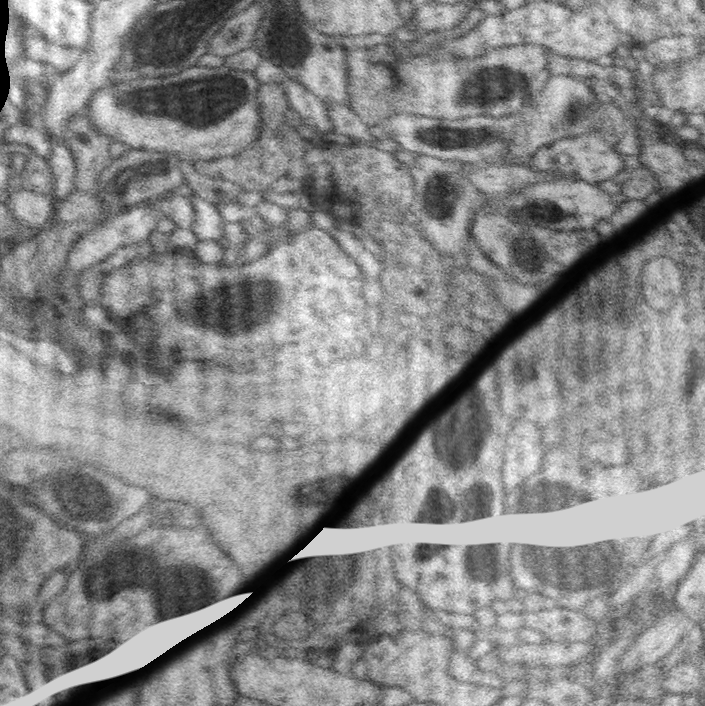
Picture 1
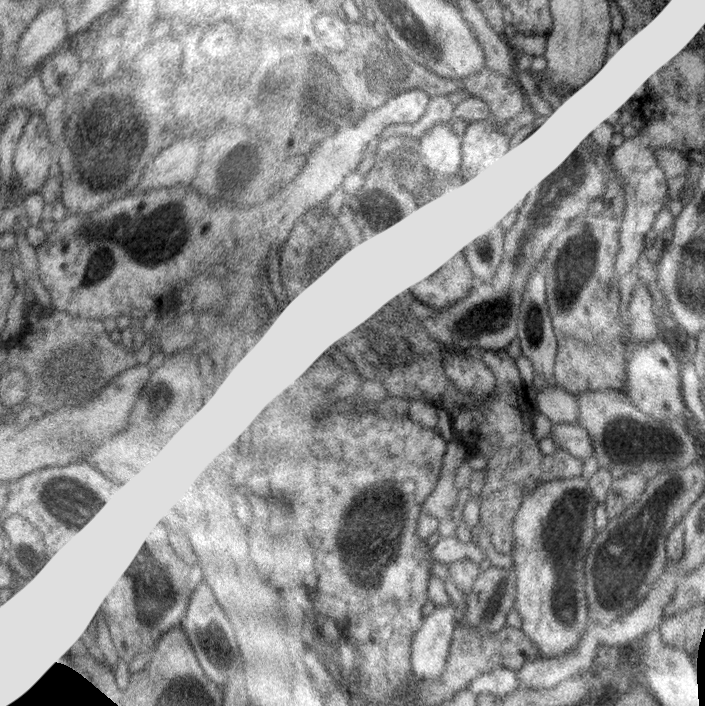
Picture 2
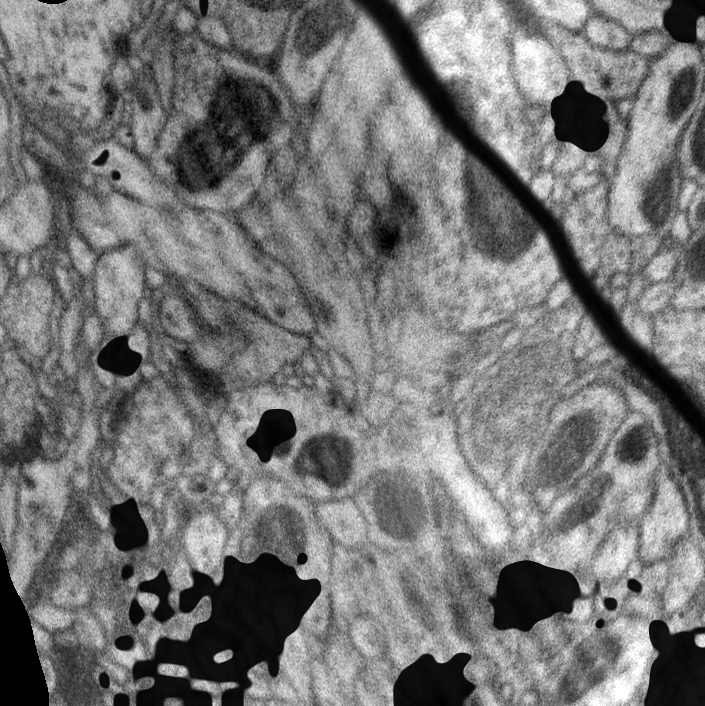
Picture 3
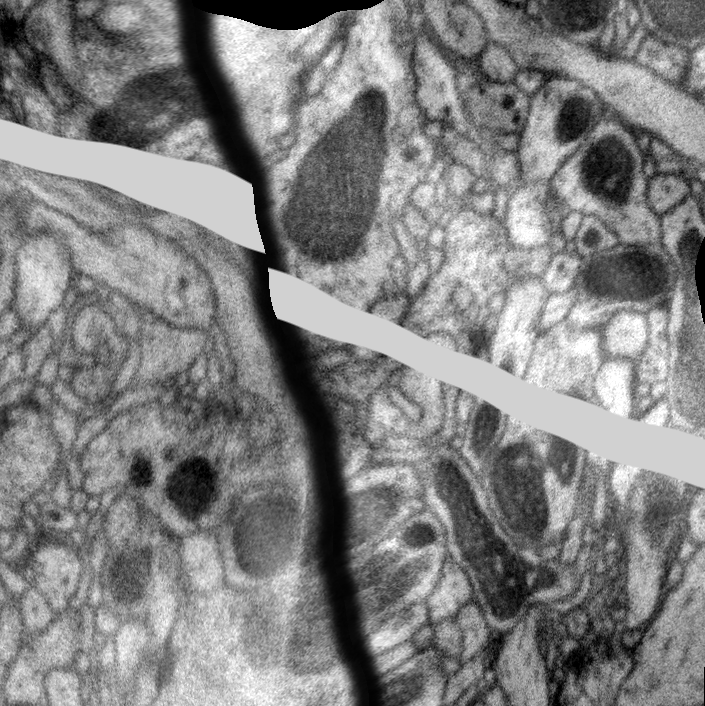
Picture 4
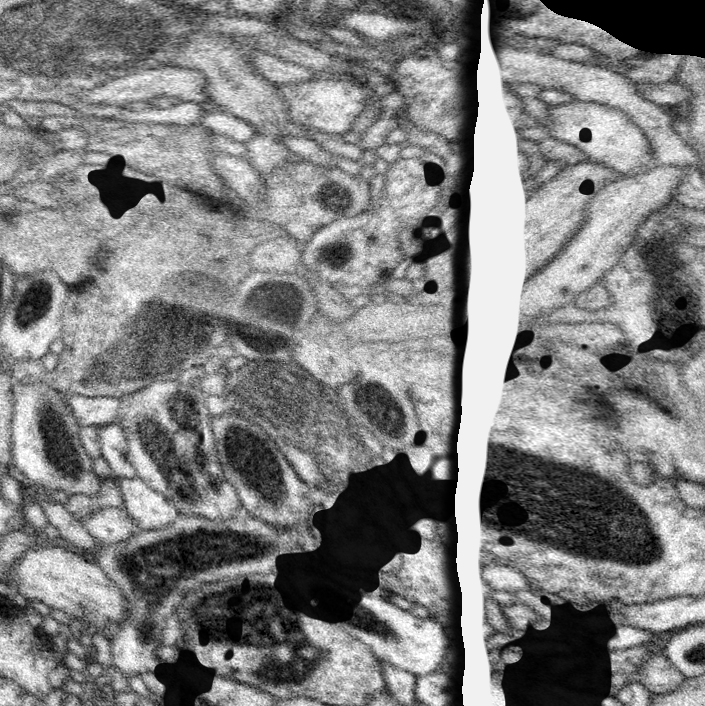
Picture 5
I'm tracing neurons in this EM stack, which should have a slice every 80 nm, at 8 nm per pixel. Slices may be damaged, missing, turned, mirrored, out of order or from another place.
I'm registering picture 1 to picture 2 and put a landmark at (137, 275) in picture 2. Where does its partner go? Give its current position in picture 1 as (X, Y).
(426, 457)

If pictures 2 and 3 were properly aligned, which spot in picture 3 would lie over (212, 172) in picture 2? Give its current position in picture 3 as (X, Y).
(372, 510)

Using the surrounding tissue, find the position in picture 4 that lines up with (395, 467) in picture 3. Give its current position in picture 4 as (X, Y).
(273, 488)

